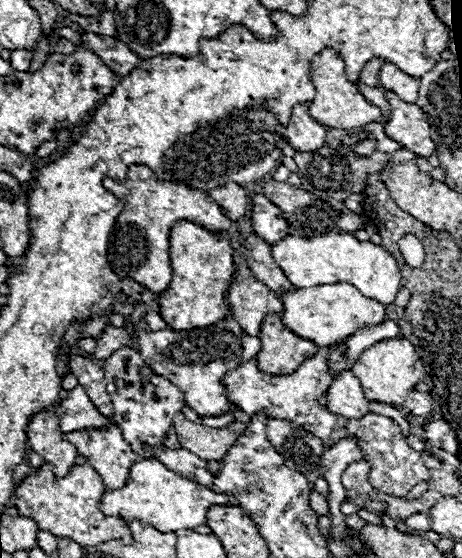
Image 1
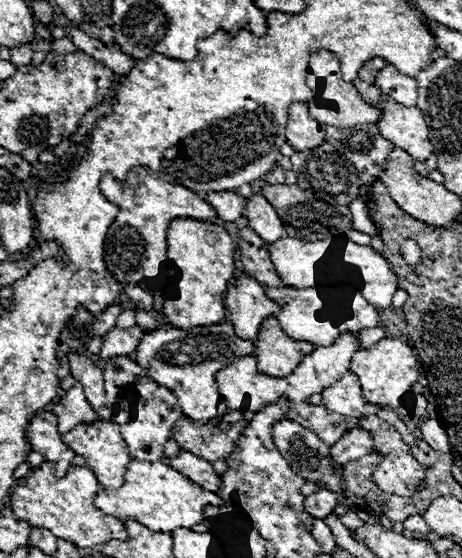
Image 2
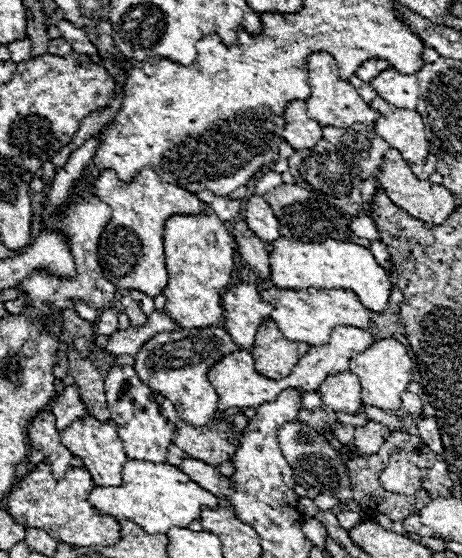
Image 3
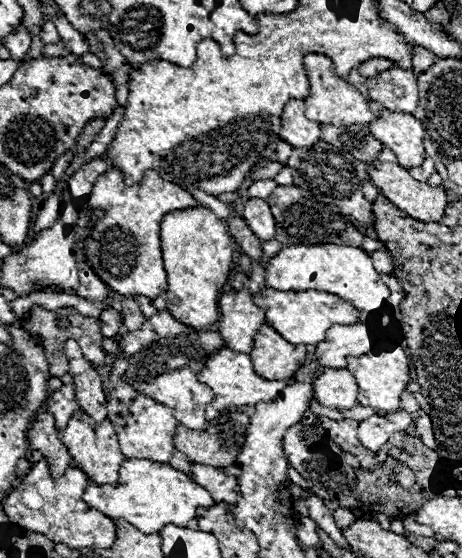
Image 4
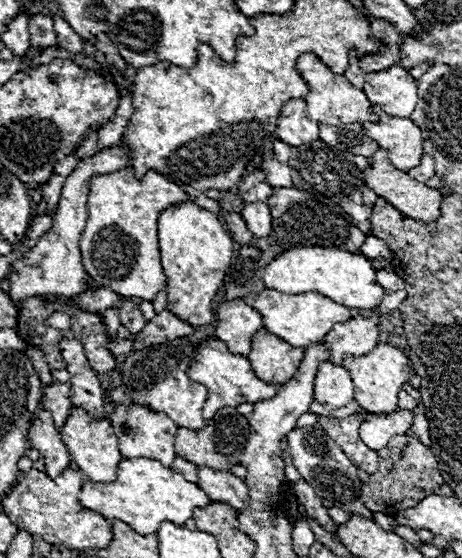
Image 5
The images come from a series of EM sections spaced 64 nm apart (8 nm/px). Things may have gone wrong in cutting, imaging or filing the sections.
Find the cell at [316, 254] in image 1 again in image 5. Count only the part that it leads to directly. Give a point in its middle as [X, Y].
[347, 278]

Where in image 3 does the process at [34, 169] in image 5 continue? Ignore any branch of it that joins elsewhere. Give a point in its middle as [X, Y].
[29, 120]

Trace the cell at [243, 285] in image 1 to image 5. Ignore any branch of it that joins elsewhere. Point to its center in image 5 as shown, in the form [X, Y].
[236, 323]

